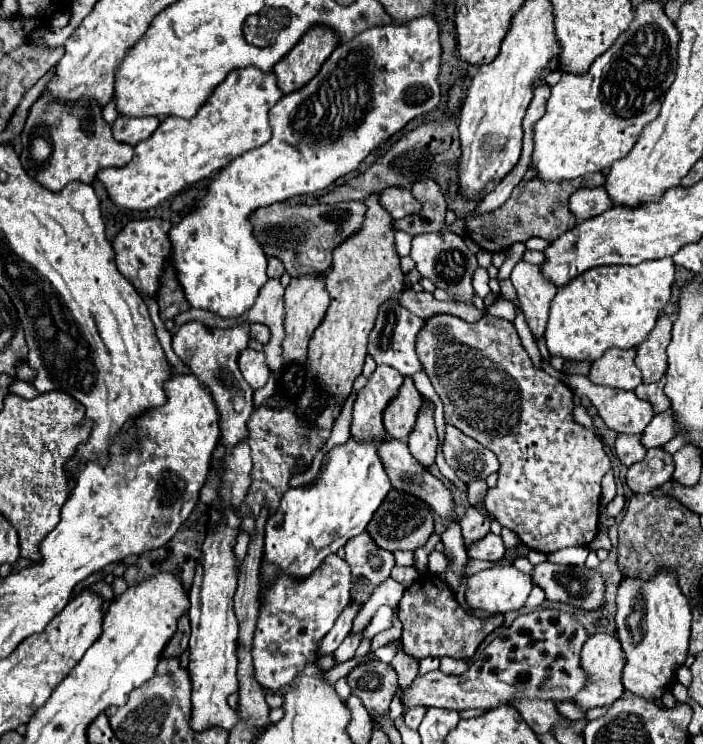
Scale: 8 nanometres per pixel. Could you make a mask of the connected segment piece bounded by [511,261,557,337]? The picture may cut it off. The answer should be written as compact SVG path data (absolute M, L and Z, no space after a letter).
M519 261L511 273L513 287L517 289L523 315L535 337L545 333L549 303L557 293L557 287L541 273L539 265L531 265L527 261Z

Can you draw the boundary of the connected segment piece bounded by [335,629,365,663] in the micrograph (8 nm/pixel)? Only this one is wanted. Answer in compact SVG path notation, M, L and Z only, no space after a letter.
M363 629L363 631L357 631L357 633L351 633L351 635L341 643L341 647L335 651L335 663L343 661L343 659L349 659L351 655L355 655L355 651L357 651L361 639L363 639L363 633L365 633L365 629Z

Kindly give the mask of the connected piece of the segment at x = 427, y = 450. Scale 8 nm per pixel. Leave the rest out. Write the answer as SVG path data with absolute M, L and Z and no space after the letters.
M429 401L421 407L415 431L409 435L409 451L423 467L429 467L435 461L437 433L433 423L433 405Z

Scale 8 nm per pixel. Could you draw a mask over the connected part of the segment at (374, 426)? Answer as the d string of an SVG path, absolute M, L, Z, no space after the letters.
M377 367L365 389L357 395L353 405L353 425L351 437L357 443L367 443L385 437L383 427L383 411L397 397L399 387L403 383L403 375L399 375L393 367Z

